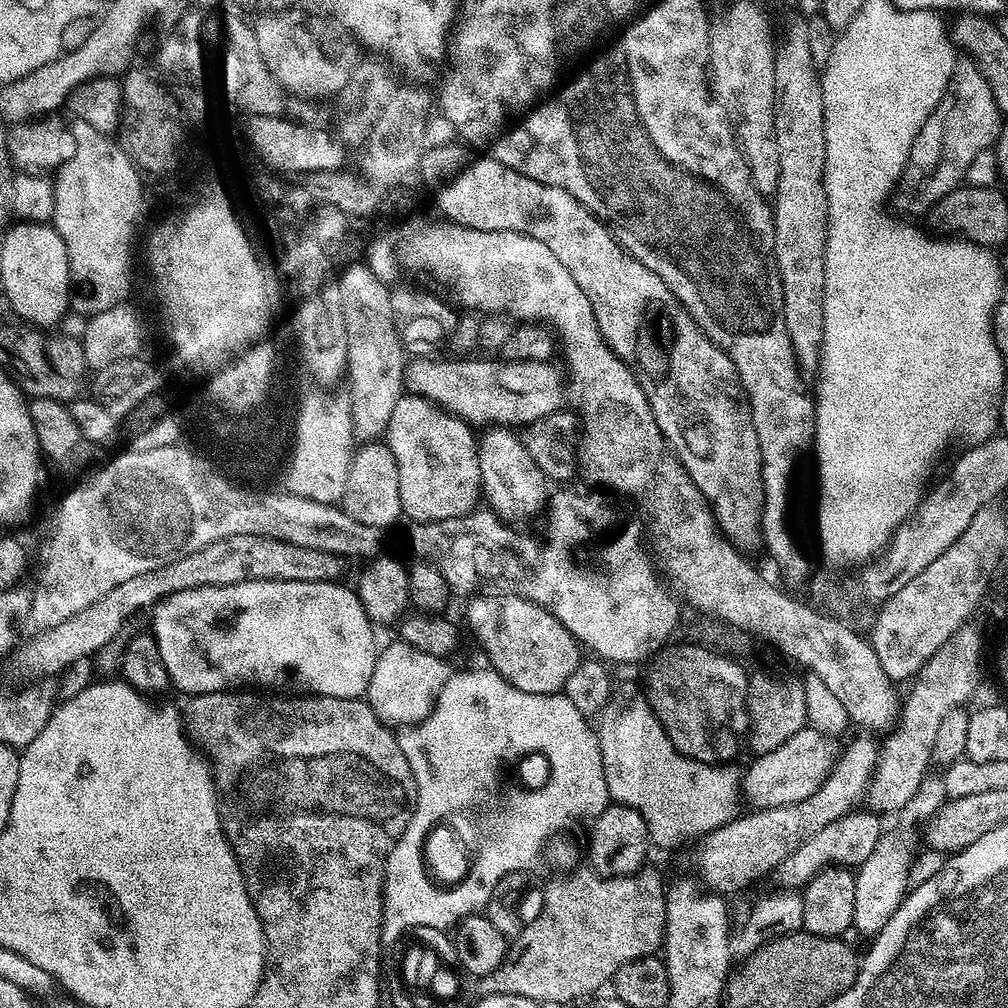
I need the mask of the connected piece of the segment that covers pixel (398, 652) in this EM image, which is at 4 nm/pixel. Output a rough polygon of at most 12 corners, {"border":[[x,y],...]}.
{"border":[[403,642],[379,649],[366,699],[383,724],[432,715],[450,669]]}

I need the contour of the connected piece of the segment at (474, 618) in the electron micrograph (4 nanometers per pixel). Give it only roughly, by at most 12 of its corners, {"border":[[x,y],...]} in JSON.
{"border":[[513,595],[467,602],[487,663],[526,694],[559,693],[576,637]]}

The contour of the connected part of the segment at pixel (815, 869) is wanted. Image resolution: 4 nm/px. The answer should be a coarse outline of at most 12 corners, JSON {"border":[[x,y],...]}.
{"border":[[856,810],[806,838],[778,869],[800,890],[823,868],[874,854],[881,817]]}

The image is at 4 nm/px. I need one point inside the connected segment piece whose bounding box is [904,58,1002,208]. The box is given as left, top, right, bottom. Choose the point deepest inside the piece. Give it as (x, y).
(972, 121)

